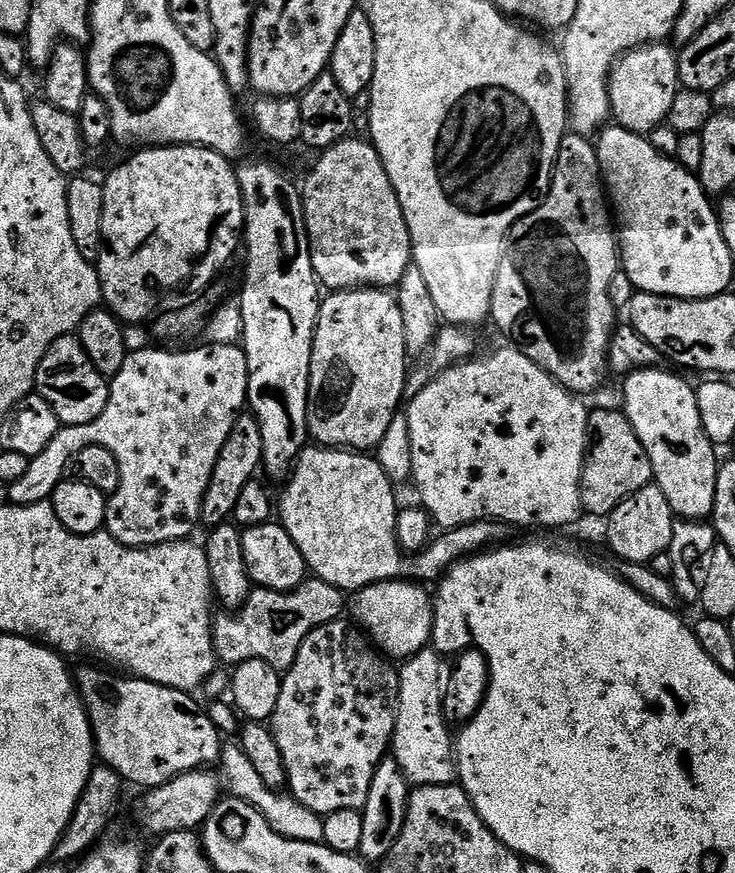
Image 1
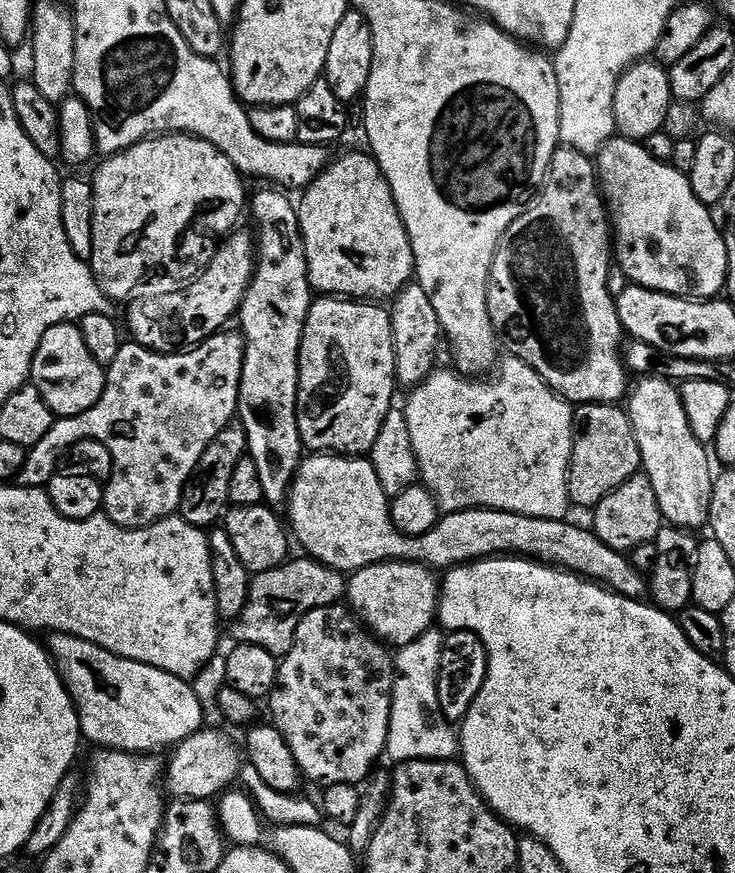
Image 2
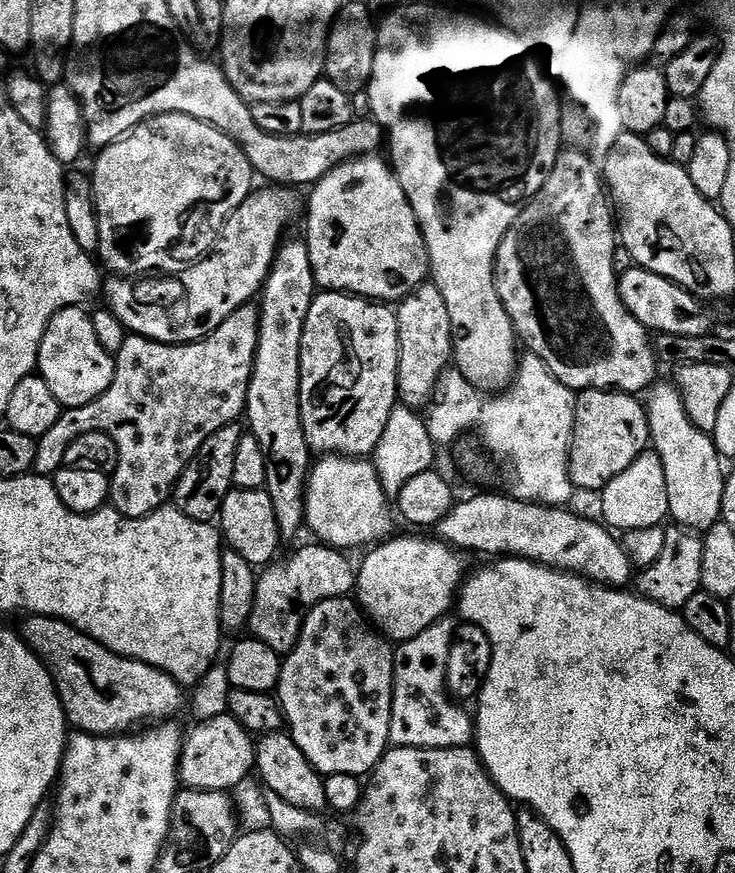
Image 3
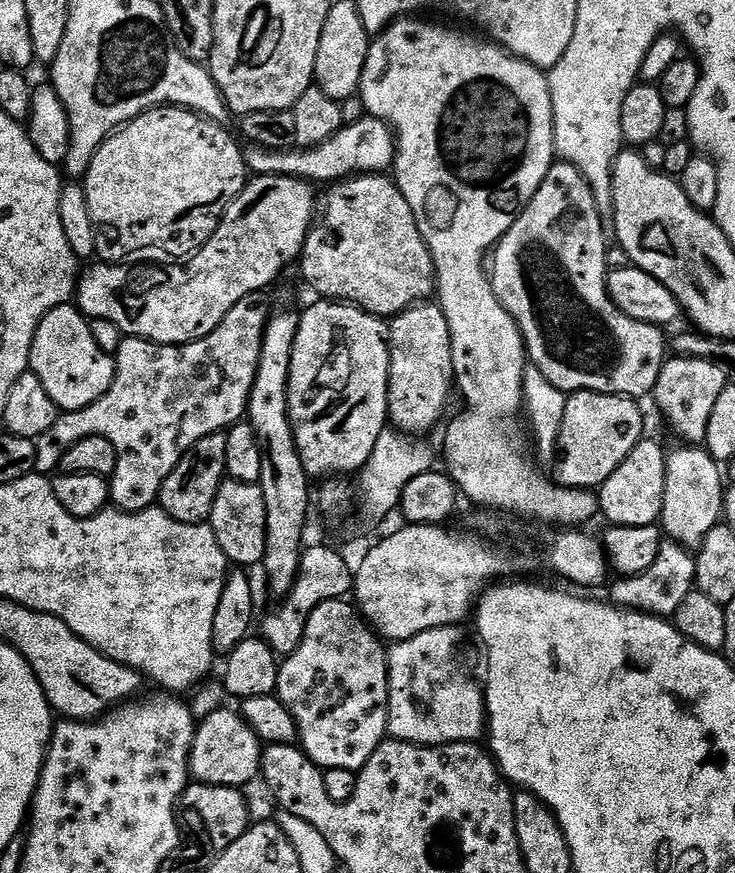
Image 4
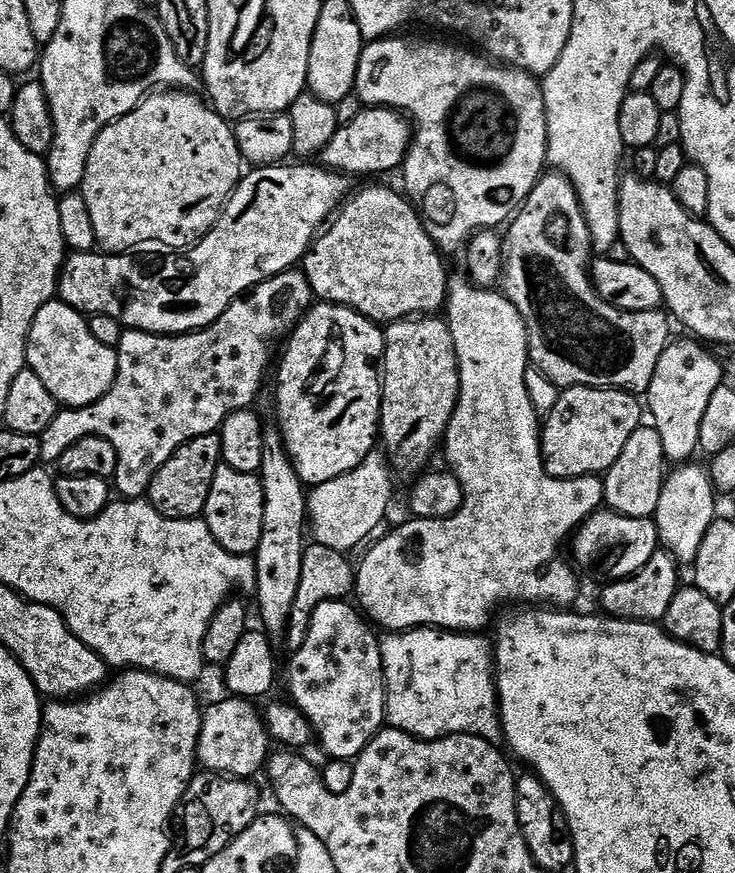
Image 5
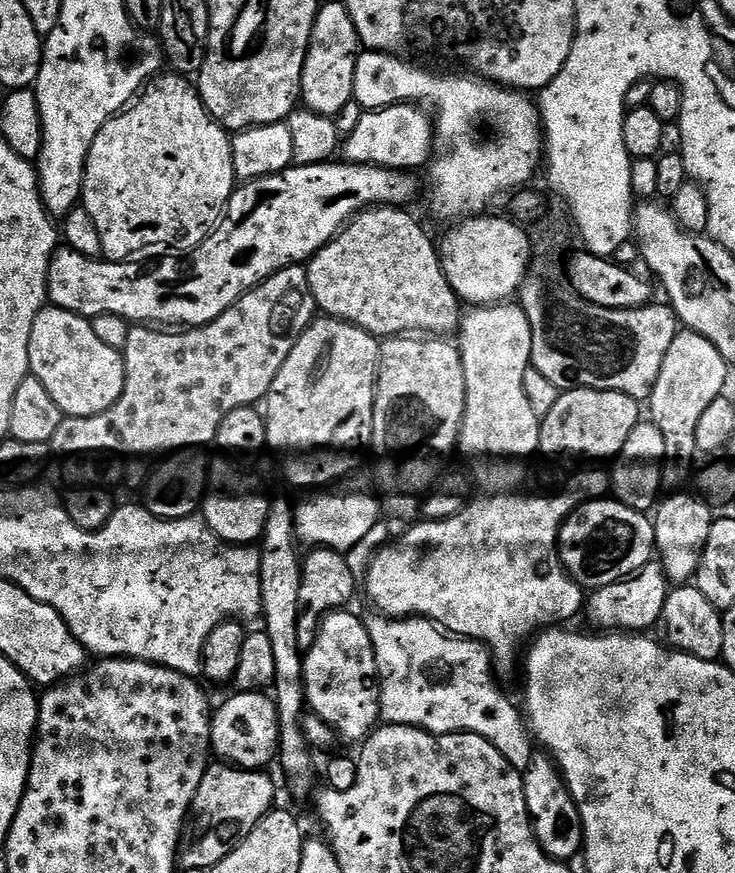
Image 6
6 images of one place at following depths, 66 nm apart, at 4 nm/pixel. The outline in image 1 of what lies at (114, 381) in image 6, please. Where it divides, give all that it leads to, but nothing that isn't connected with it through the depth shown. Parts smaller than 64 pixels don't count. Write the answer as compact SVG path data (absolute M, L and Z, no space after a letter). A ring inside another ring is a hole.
M63 336L46 350L37 368L35 391L56 412L64 426L90 423L102 414L108 405L109 381L96 369L86 354L82 342L75 336Z

